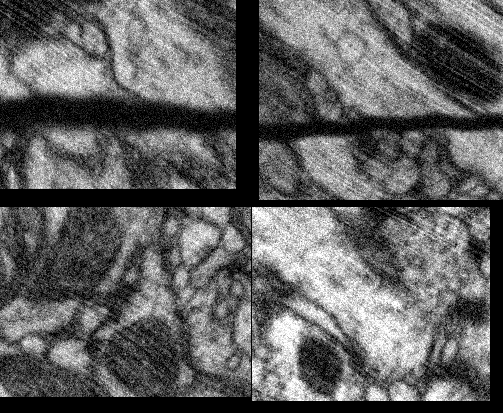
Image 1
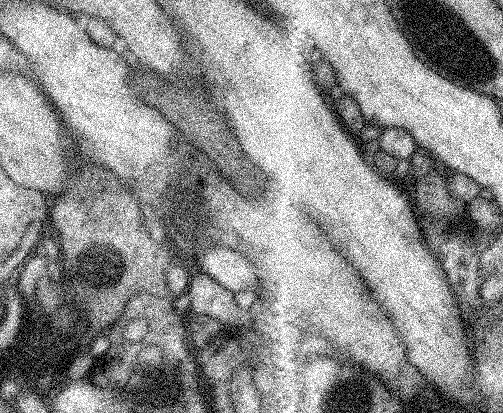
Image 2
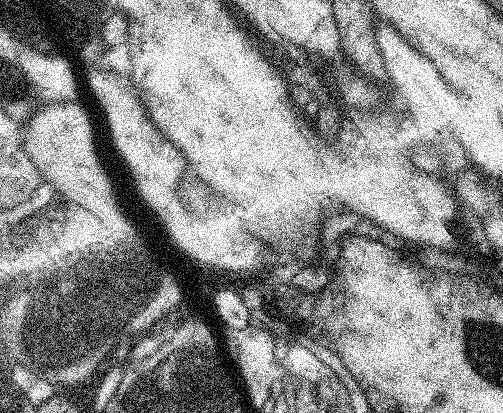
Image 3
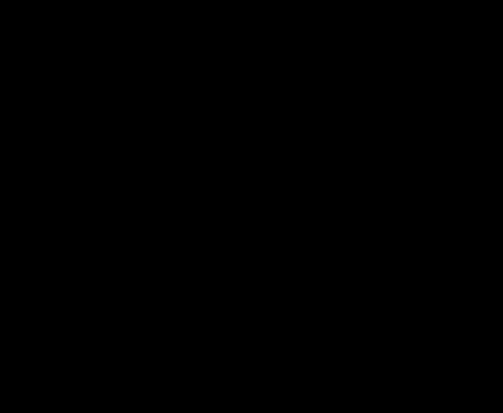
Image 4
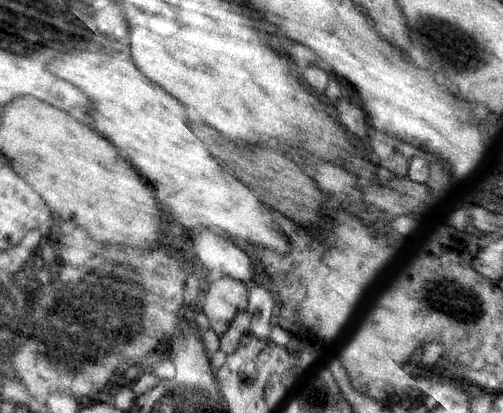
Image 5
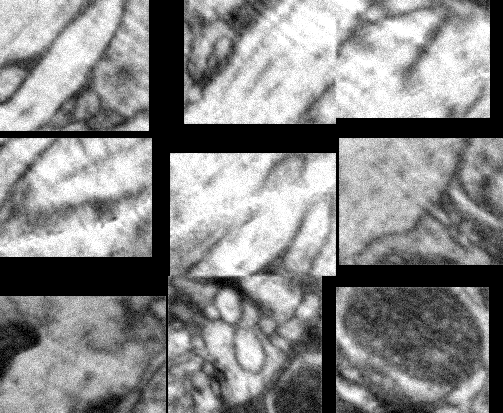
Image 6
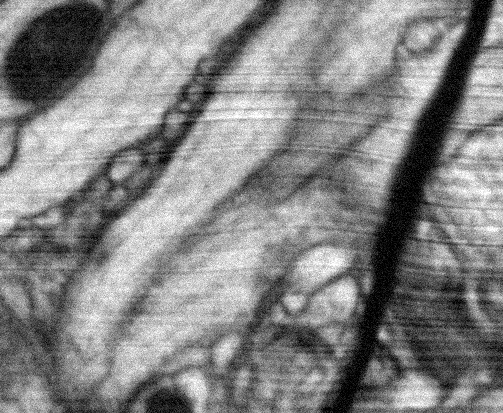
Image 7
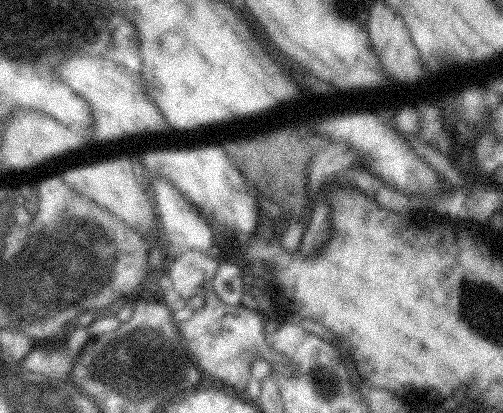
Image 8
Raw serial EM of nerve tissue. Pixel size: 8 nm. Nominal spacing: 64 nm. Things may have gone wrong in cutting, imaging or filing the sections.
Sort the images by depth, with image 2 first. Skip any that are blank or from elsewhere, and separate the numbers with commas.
2, 7, 1, 5, 8, 3, 6

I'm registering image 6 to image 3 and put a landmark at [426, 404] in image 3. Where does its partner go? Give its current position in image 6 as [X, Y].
[53, 411]

